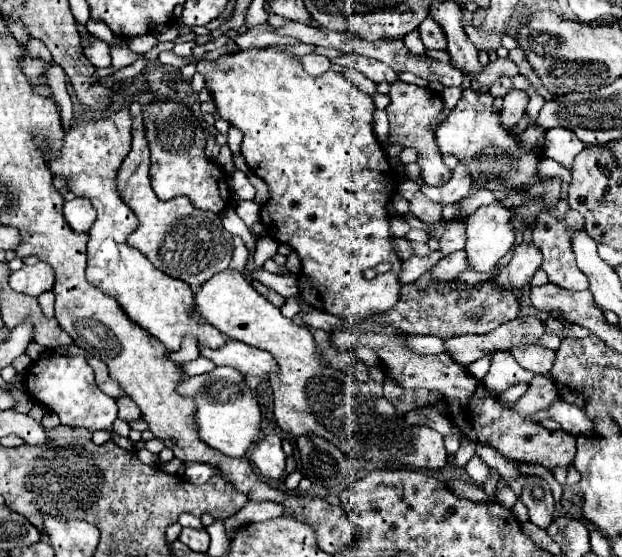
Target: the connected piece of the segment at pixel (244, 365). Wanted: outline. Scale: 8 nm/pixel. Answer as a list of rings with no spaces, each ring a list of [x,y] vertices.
[[[227,340],[225,346],[217,350],[199,346],[199,356],[211,360],[217,366],[233,366],[243,372],[243,376],[261,376],[267,380],[275,370],[275,360],[265,350],[243,344],[239,340]]]

